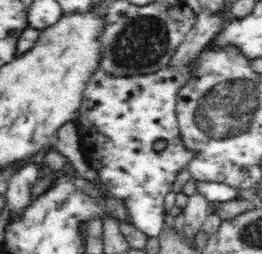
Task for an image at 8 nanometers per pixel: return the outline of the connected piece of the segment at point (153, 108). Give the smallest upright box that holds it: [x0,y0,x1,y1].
[76,63,194,237]

